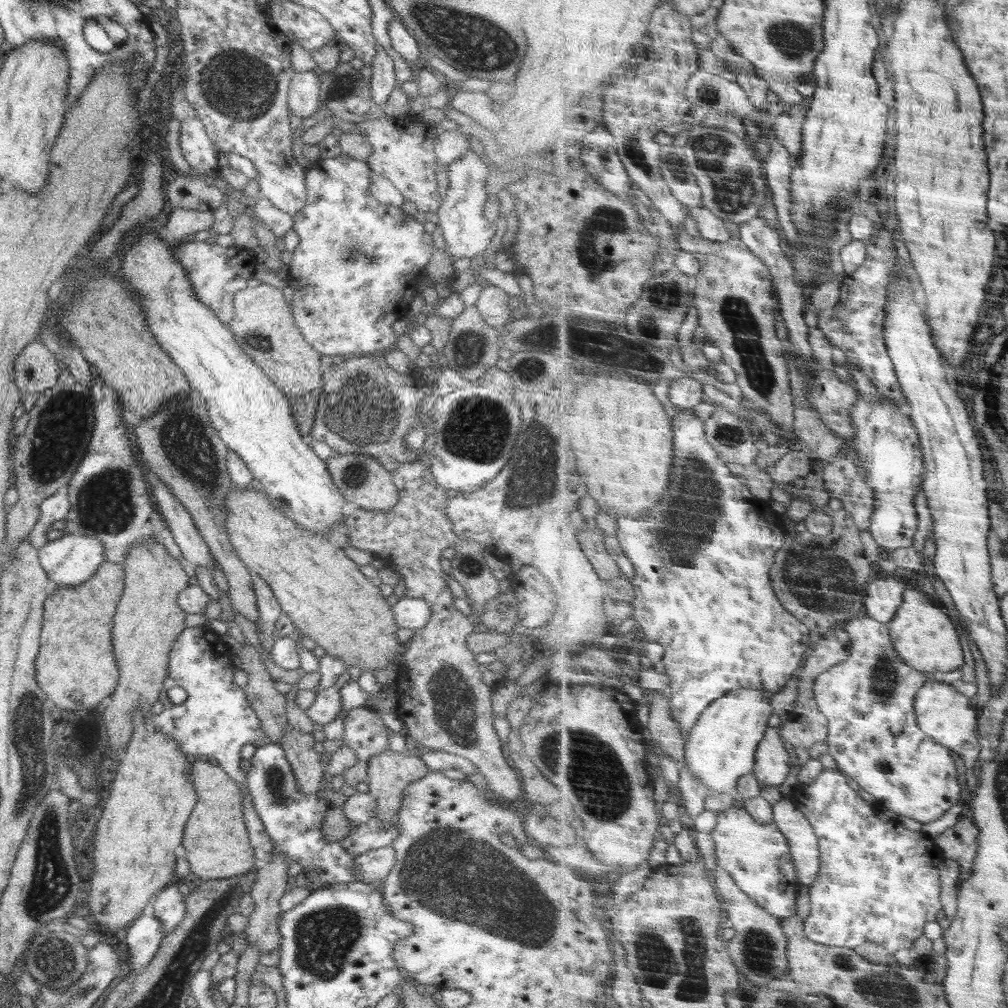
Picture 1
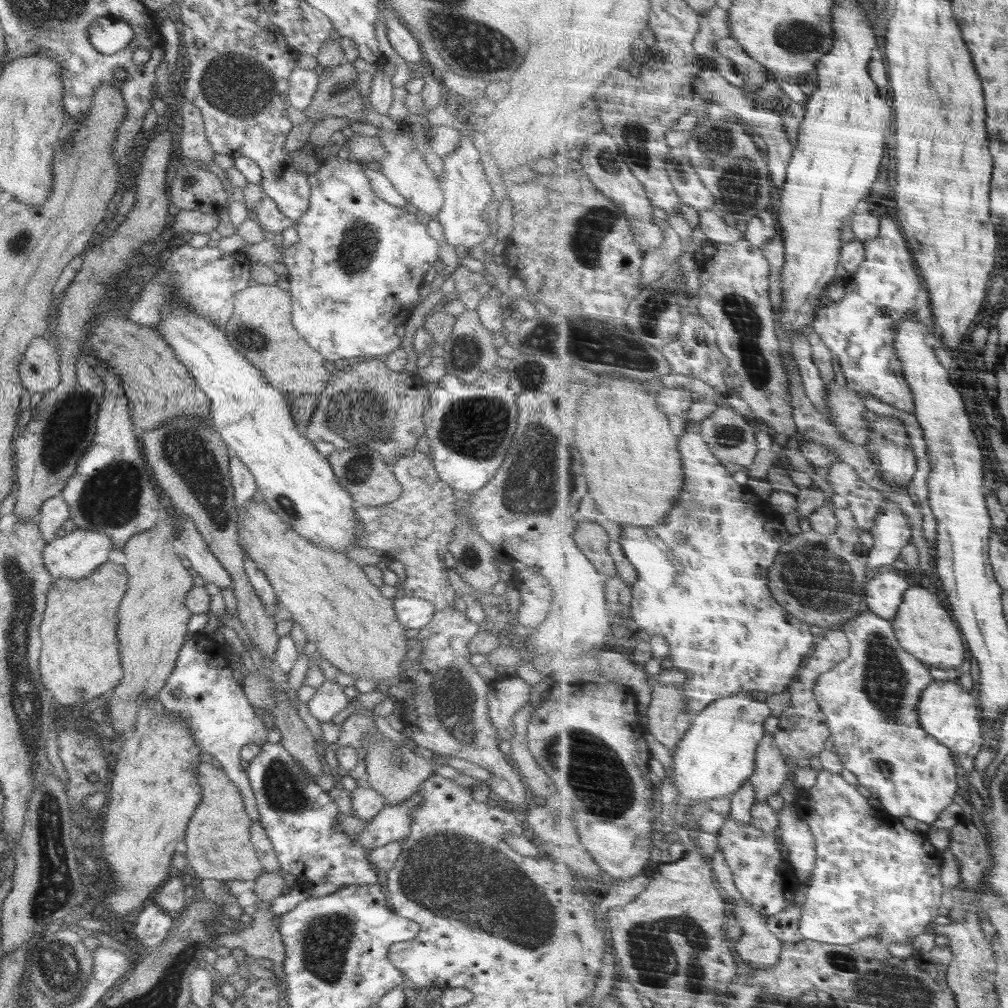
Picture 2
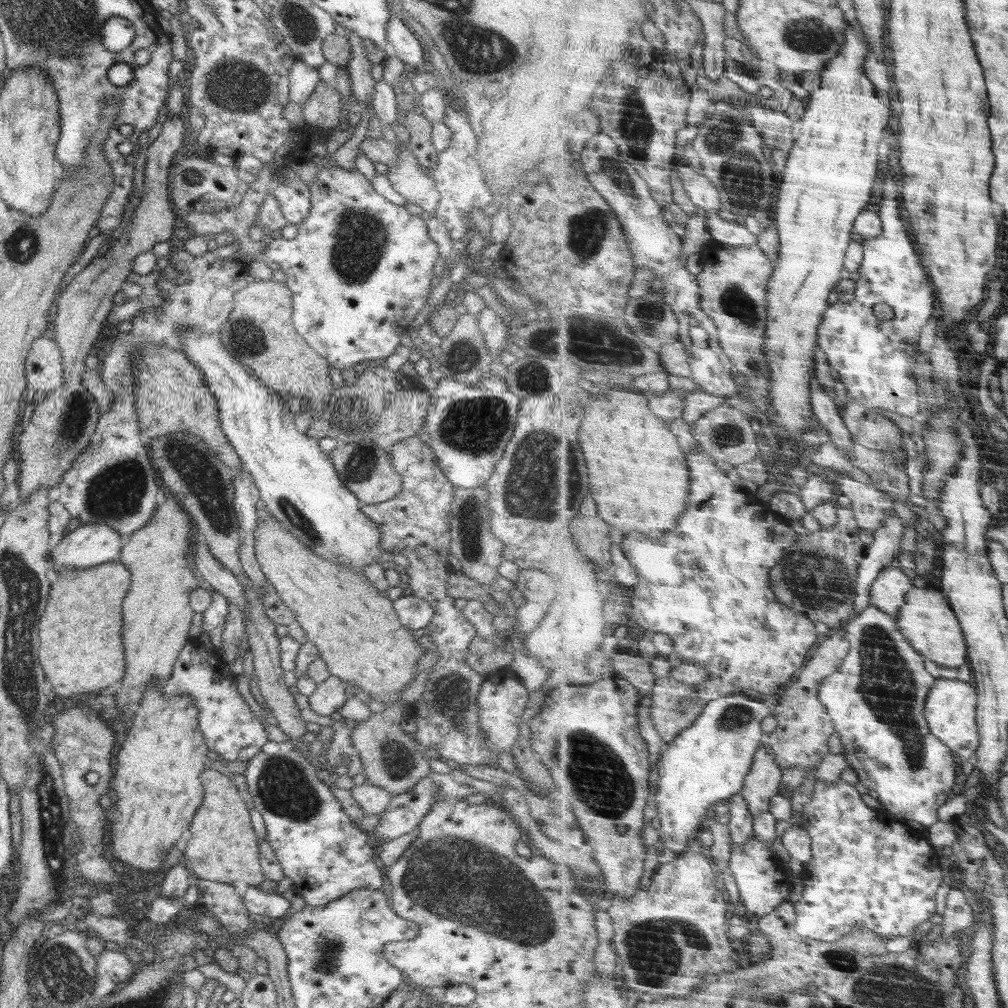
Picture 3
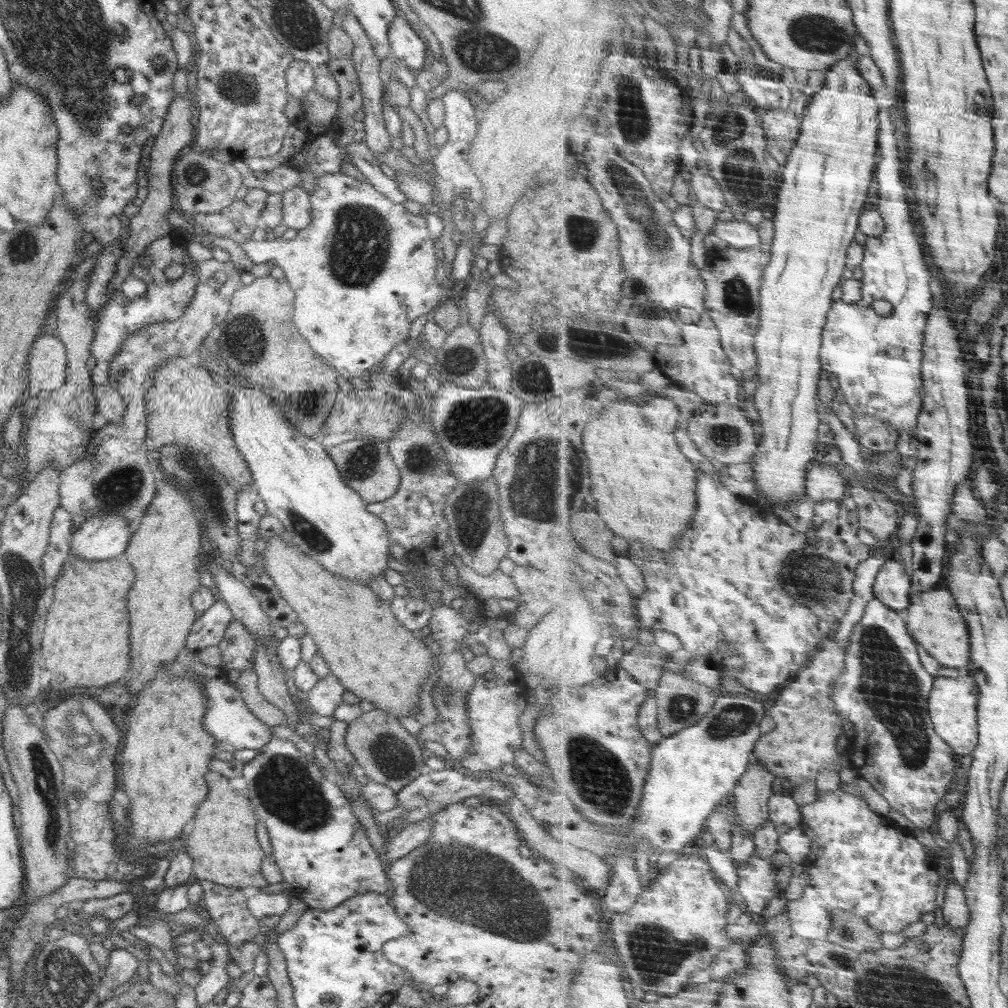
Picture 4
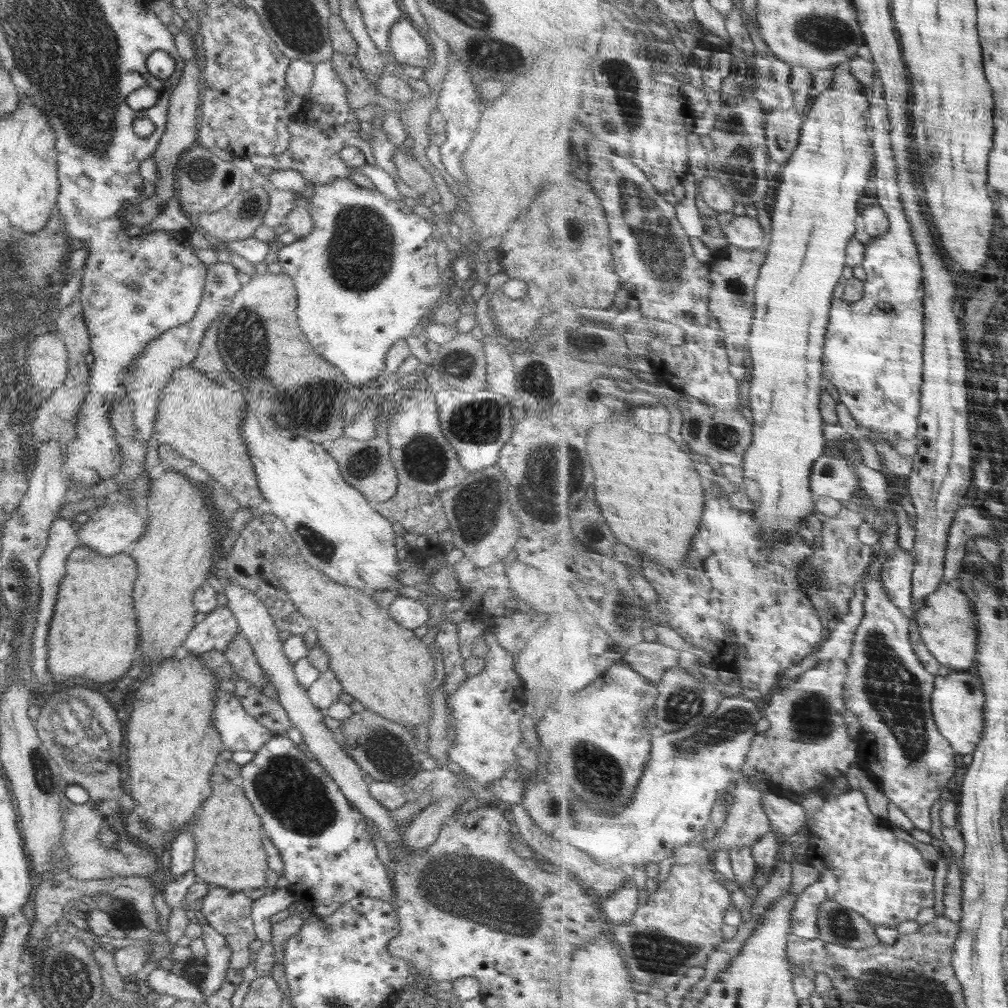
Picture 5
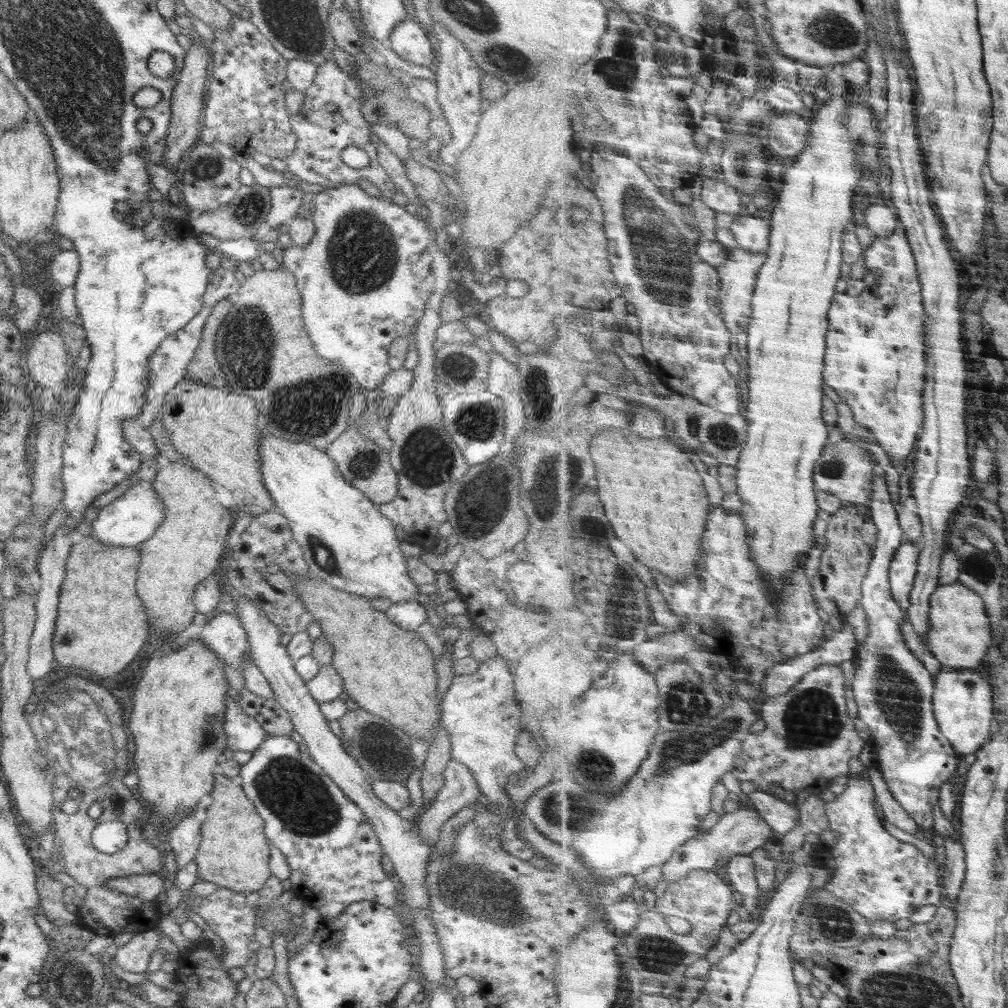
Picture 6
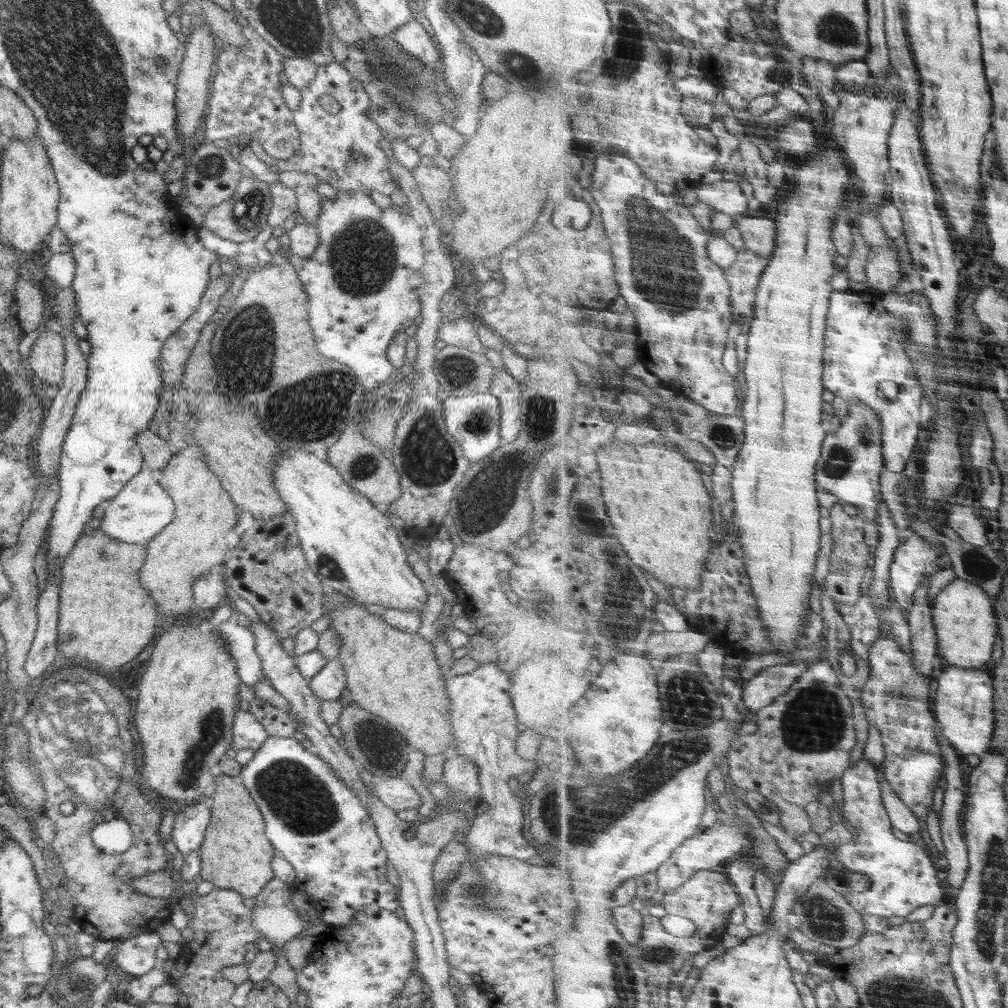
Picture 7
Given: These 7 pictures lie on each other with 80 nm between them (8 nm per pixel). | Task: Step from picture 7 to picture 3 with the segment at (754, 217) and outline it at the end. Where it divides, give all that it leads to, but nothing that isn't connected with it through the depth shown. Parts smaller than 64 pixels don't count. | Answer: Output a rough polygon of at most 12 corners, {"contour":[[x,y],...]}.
{"contour":[[711,212],[707,229],[726,245],[756,244],[758,235]]}

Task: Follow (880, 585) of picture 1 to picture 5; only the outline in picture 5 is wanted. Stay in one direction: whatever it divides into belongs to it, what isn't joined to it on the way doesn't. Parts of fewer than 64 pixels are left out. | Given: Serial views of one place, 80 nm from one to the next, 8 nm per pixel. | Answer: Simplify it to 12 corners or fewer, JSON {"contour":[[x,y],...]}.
{"contour":[[914,552],[886,564],[884,585],[899,607],[914,607]]}

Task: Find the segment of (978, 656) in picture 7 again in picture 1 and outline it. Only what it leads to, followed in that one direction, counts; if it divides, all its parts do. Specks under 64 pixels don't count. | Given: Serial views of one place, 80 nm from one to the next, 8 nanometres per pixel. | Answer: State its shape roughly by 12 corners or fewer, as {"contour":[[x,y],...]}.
{"contour":[[907,590],[891,623],[900,656],[920,672],[966,664],[946,609]]}

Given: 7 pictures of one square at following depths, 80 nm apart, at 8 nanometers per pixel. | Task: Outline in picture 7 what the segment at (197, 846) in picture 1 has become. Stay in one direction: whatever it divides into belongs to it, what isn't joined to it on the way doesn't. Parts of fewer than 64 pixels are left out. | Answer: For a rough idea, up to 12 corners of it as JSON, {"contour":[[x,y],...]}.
{"contour":[[215,784],[199,879],[254,898],[278,852],[248,789]]}

